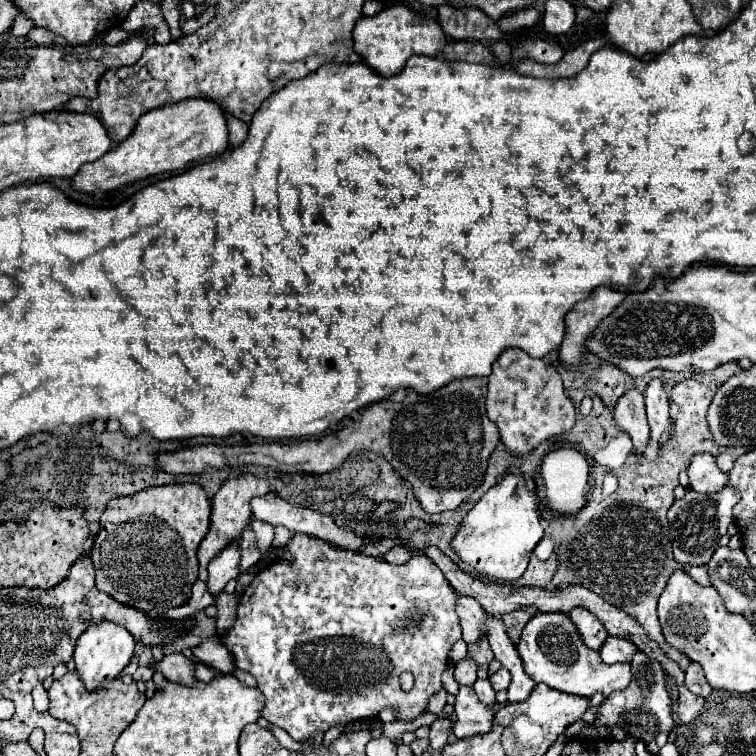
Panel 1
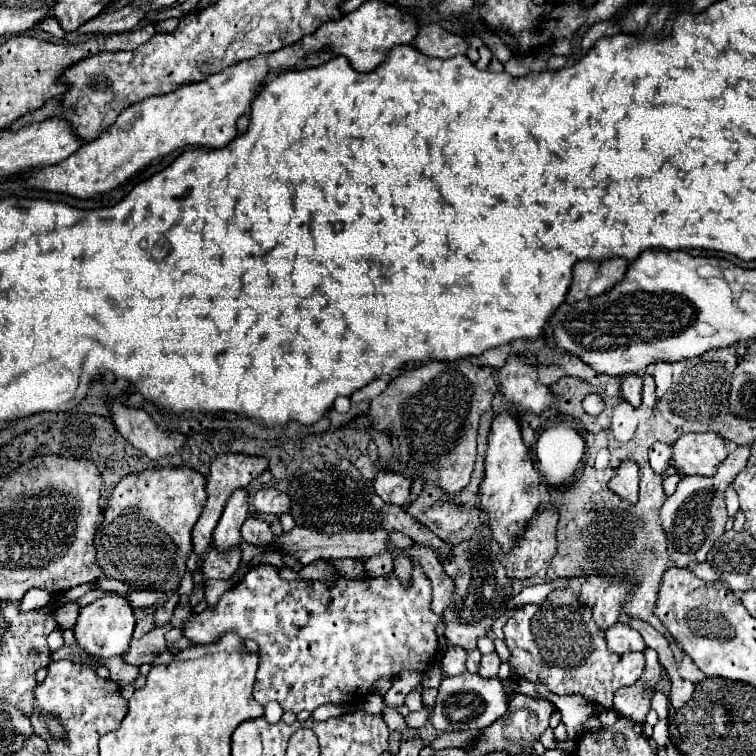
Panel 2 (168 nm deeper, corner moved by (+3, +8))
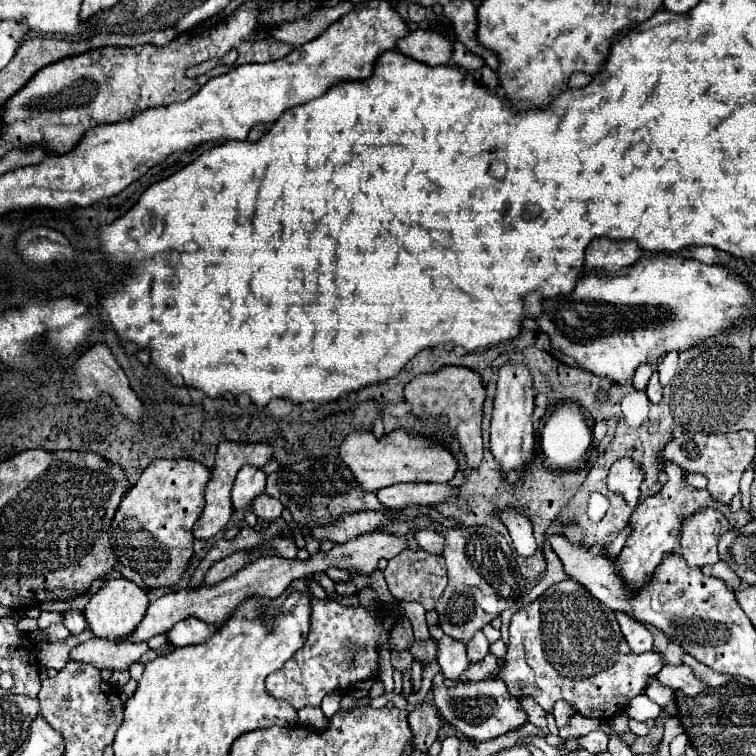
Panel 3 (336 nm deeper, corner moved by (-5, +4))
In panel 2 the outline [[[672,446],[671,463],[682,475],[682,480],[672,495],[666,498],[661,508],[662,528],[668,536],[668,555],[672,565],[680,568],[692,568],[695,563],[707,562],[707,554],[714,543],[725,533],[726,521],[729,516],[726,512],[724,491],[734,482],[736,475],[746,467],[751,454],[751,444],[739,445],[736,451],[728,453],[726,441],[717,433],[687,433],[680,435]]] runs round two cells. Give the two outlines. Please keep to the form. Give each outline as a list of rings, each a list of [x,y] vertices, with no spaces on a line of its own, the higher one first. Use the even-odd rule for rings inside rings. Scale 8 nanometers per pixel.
[[[713,432],[680,435],[671,446],[671,463],[682,476],[712,477],[729,454],[726,441]]]
[[[751,444],[739,445],[737,448],[728,454],[714,476],[682,476],[676,491],[664,501],[661,508],[662,528],[668,536],[667,550],[673,566],[692,568],[695,563],[707,562],[710,548],[725,533],[724,526],[729,516],[723,498],[724,491],[746,467],[751,454]]]

